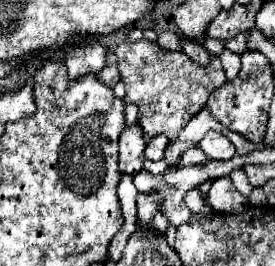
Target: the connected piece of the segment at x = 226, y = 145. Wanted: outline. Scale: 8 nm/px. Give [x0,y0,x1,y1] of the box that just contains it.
[199,132,235,160]

